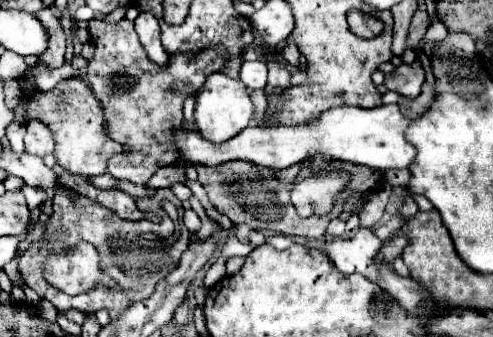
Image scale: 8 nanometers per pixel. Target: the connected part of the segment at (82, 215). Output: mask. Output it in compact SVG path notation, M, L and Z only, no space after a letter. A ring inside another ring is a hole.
M159 189L153 199L137 200L139 210L162 215L161 223L153 223L147 219L139 221L119 219L117 215L113 215L111 211L107 211L103 205L99 205L99 203L87 199L87 197L79 197L77 201L71 201L65 193L59 193L57 199L53 197L53 215L47 219L47 225L45 225L45 231L43 231L43 236L49 235L49 237L52 237L53 243L45 243L41 238L25 251L25 255L23 255L21 261L19 261L19 271L21 275L23 275L23 279L25 279L25 283L27 283L35 293L37 293L37 283L39 283L39 285L41 285L41 287L39 287L40 298L50 301L59 314L66 314L69 309L77 309L82 313L95 314L105 308L111 320L117 319L117 315L119 315L121 311L129 308L130 303L133 303L133 301L143 301L143 299L147 299L147 297L153 293L155 285L175 269L177 261L181 259L181 253L187 250L191 241L189 230L187 227L182 226L181 239L179 239L177 243L173 243L173 245L169 245L167 241L163 241L165 247L155 247L153 241L131 243L131 239L136 238L138 229L142 230L142 232L151 232L155 234L158 239L167 239L173 235L175 225L168 215L163 215L161 205L163 205L164 201L169 201L169 203L173 203L173 205L177 207L179 221L181 225L184 225L182 217L184 216L185 210L183 210L184 208L181 205L181 201L171 193L171 189ZM55 211L65 211L65 213L61 215L61 213L55 213ZM124 221L127 221L127 225L123 224ZM77 241L89 241L89 243L95 245L95 249L99 251L99 259L101 259L101 269L103 269L103 273L107 273L107 275L115 281L114 289L99 286L87 293L71 296L57 292L55 288L48 286L49 283L45 285L45 279L43 275L41 275L41 256L46 256L52 252L54 246L59 246L67 251L71 245L77 244ZM117 295L119 295L119 299L117 299Z

